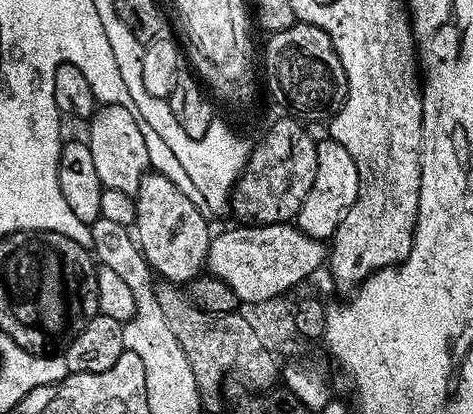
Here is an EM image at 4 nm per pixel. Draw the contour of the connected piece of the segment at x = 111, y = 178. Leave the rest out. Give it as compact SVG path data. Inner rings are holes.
M100 104L87 121L86 143L90 158L94 158L94 171L105 188L122 190L122 194L135 197L144 173L149 171L146 141L142 138L137 119L122 106Z

